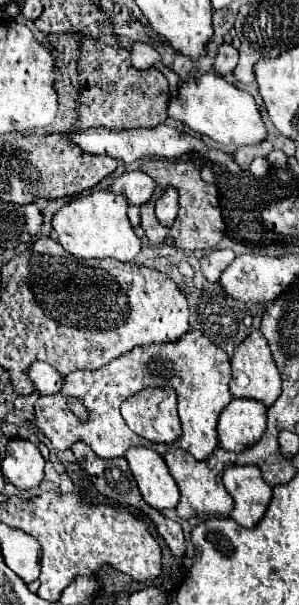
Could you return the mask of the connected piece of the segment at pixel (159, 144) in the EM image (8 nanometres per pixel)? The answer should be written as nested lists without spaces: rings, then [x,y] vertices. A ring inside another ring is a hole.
[[[161,124],[157,128],[137,128],[137,130],[123,130],[123,132],[117,132],[117,130],[107,130],[107,128],[89,128],[89,130],[83,130],[83,132],[73,132],[69,136],[75,144],[79,144],[85,152],[91,152],[91,154],[105,154],[105,156],[111,156],[111,158],[117,158],[125,164],[131,164],[143,156],[161,156],[161,158],[181,158],[183,154],[189,154],[189,152],[199,152],[201,156],[217,162],[217,164],[225,164],[229,172],[239,172],[239,164],[225,152],[221,150],[213,150],[213,148],[207,148],[199,138],[191,136],[191,134],[185,134],[181,130],[175,130],[167,124]]]

